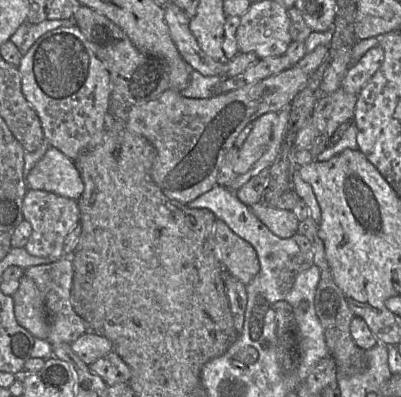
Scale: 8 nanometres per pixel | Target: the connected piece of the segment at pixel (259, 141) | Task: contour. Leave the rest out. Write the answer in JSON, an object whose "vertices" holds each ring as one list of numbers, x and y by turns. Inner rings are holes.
{"vertices":[[268,112,253,122,253,127,246,140,239,148,234,172,246,173,265,153,272,137,273,126,277,123,278,112]]}

